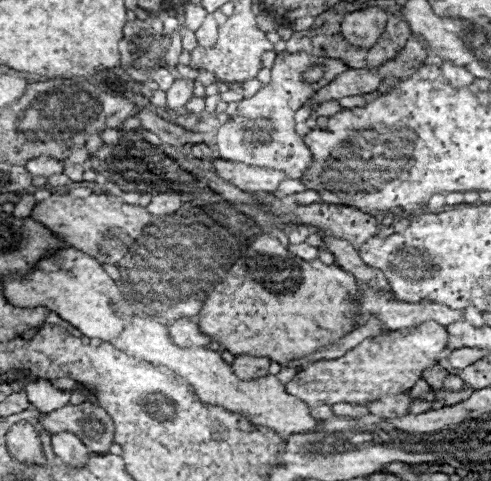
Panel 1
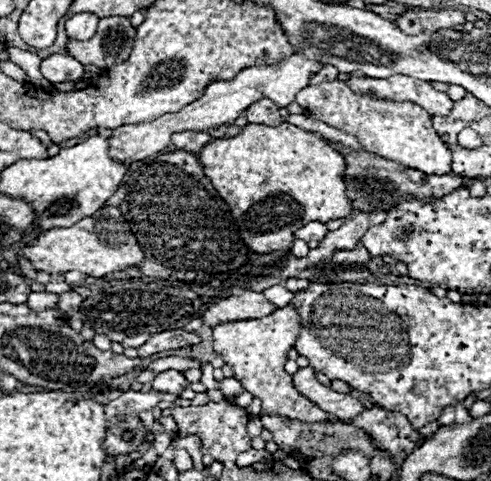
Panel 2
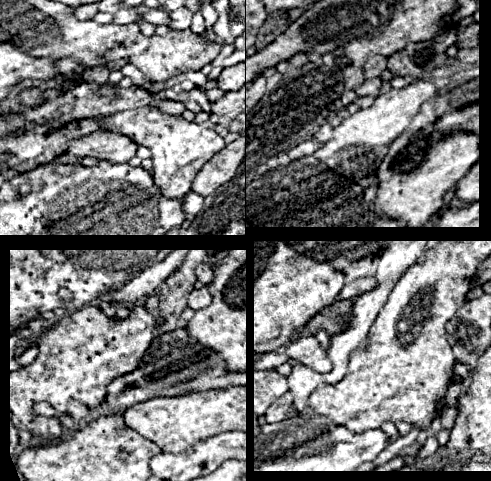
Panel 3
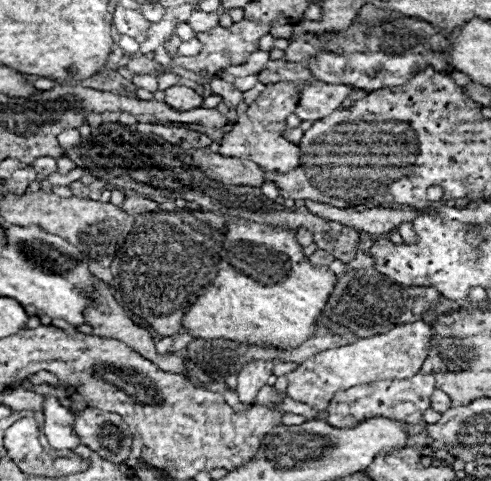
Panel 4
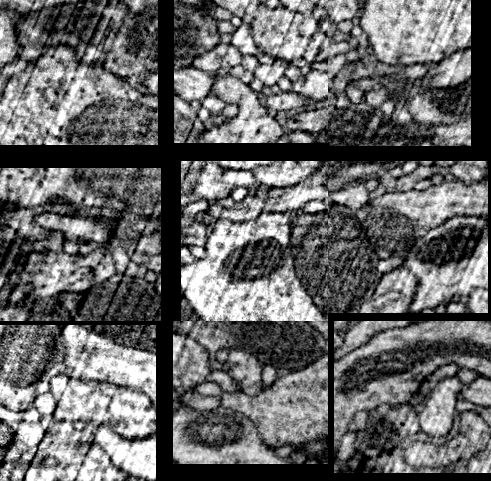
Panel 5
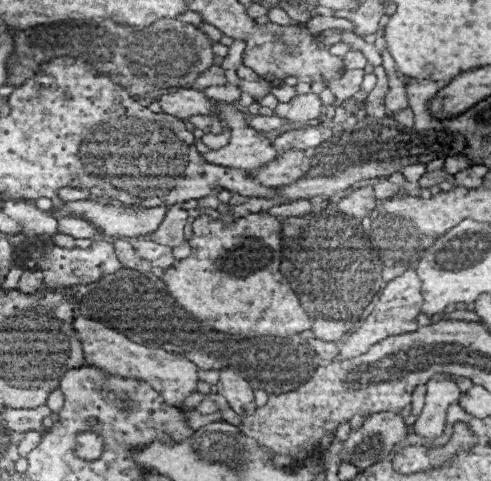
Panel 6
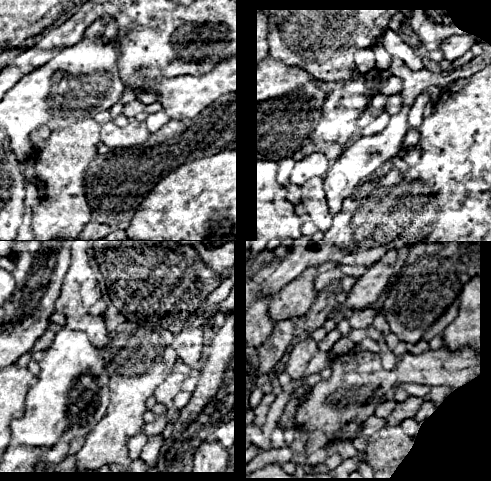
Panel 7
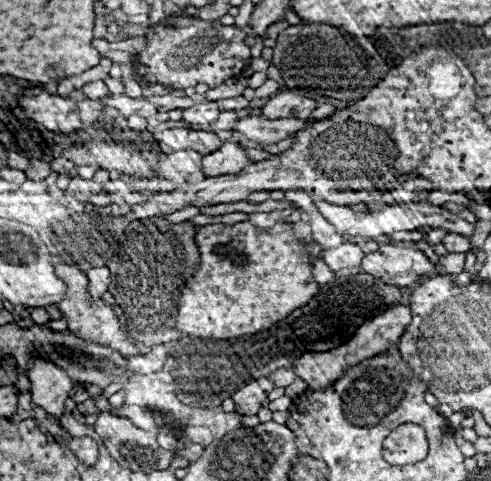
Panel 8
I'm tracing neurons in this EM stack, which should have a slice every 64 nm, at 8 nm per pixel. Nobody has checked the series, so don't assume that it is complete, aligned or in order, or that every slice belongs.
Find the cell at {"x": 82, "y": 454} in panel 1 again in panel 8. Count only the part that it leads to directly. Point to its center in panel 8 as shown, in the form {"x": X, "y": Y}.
{"x": 49, "y": 386}

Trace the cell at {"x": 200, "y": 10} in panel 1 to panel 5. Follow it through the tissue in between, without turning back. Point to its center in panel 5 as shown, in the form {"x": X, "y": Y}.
{"x": 298, "y": 4}

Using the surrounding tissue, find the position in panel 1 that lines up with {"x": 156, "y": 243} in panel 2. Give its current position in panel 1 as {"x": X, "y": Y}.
{"x": 155, "y": 232}

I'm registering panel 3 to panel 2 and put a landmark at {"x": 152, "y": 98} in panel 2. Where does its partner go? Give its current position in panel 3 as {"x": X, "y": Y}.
{"x": 408, "y": 301}

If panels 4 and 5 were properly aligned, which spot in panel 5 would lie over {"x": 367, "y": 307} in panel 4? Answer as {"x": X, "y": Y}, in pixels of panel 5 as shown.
{"x": 119, "y": 315}

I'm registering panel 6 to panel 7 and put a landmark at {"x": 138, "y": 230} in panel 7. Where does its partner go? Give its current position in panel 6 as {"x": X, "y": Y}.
{"x": 301, "y": 321}

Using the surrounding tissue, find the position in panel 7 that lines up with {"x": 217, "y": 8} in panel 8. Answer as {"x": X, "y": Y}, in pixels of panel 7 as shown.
{"x": 393, "y": 408}

